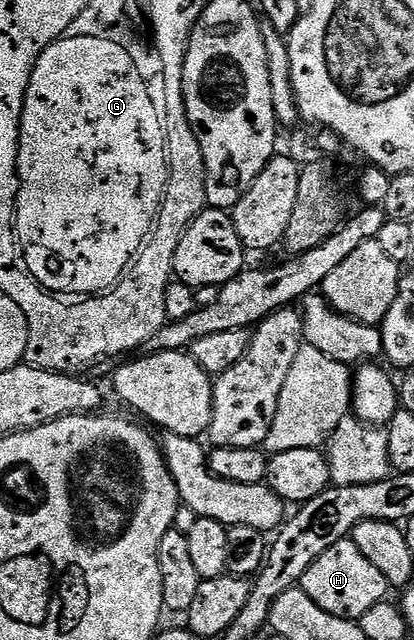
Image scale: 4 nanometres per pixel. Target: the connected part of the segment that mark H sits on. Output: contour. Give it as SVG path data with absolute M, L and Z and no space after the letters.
M352 538L331 545L331 549L327 549L323 557L303 573L299 586L311 601L315 601L315 605L319 605L319 609L354 621L361 620L375 605L386 602L388 595L385 594L391 591L387 577L383 577L383 573L379 573L363 553L359 553L359 545L355 545Z

